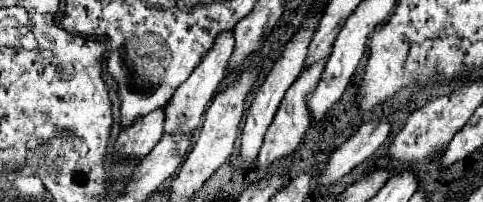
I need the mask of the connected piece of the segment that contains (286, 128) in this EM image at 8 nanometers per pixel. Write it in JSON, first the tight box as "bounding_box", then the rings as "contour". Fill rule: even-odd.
{"bounding_box":[255,58,327,172],"contour":[[[321,58],[319,62],[307,66],[301,72],[301,76],[291,84],[291,88],[287,90],[285,98],[281,100],[281,104],[279,104],[279,108],[275,112],[275,118],[273,118],[269,130],[265,134],[265,140],[263,140],[263,146],[261,146],[261,152],[257,156],[257,164],[255,164],[257,172],[265,172],[275,160],[285,158],[285,156],[289,156],[289,154],[293,154],[297,150],[299,142],[303,140],[303,136],[305,136],[305,132],[307,132],[307,128],[311,124],[311,112],[309,112],[309,106],[307,106],[307,96],[317,88],[317,84],[321,80],[321,72],[325,70],[325,62],[327,62],[327,58]]]}

